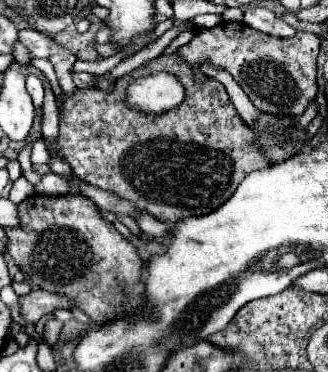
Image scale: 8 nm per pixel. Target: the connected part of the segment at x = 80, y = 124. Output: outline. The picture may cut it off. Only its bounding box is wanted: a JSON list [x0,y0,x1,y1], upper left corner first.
[46,54,270,222]

